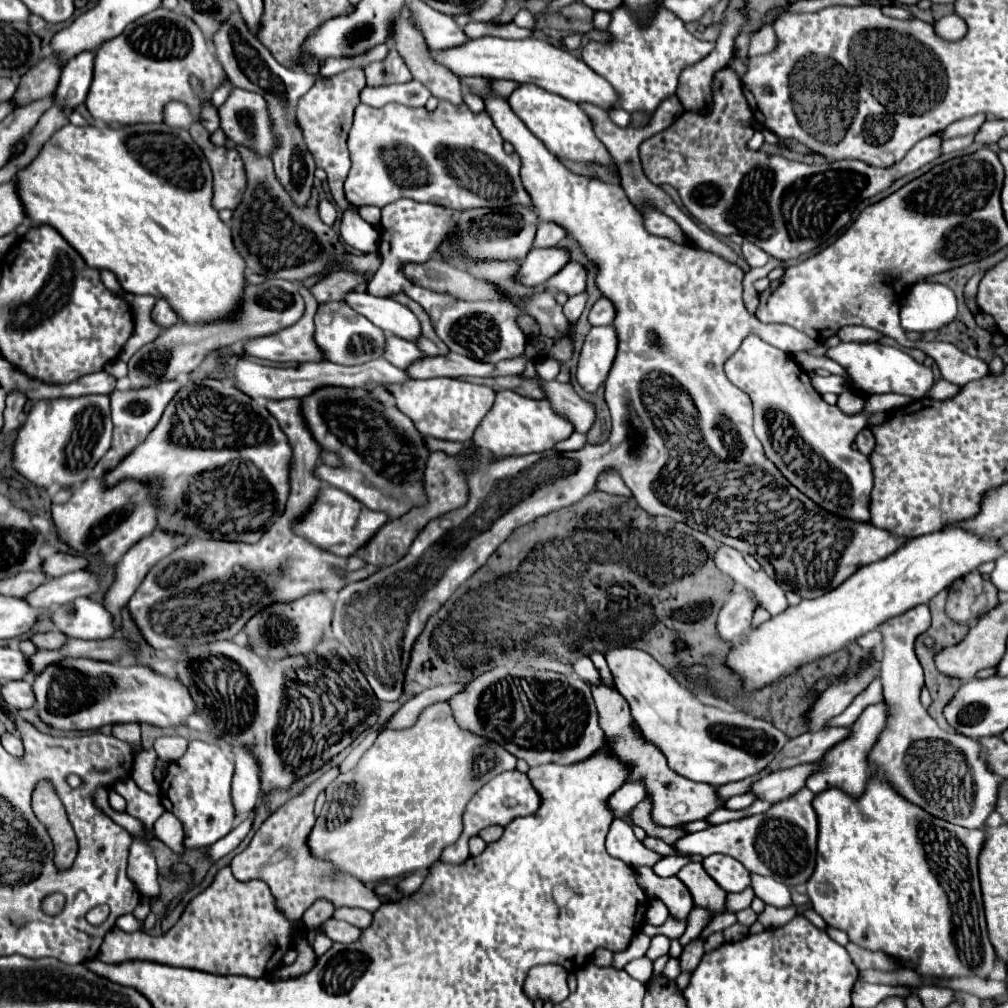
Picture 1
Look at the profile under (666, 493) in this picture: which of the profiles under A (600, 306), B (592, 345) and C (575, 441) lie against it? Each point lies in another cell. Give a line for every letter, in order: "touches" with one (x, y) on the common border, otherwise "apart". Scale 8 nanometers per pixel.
A: touches (613, 306)
B: touches (615, 353)
C: touches (571, 450)

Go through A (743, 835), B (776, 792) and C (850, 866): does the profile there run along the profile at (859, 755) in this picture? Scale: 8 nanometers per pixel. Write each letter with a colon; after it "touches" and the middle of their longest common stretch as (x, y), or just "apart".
A: touches (810, 790)
B: touches (811, 774)
C: touches (844, 788)

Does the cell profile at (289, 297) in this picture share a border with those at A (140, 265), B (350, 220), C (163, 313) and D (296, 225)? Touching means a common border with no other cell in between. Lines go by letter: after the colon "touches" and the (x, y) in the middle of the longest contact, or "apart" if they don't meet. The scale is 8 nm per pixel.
A: touches (218, 320)
B: apart
C: touches (172, 325)
D: touches (280, 278)

